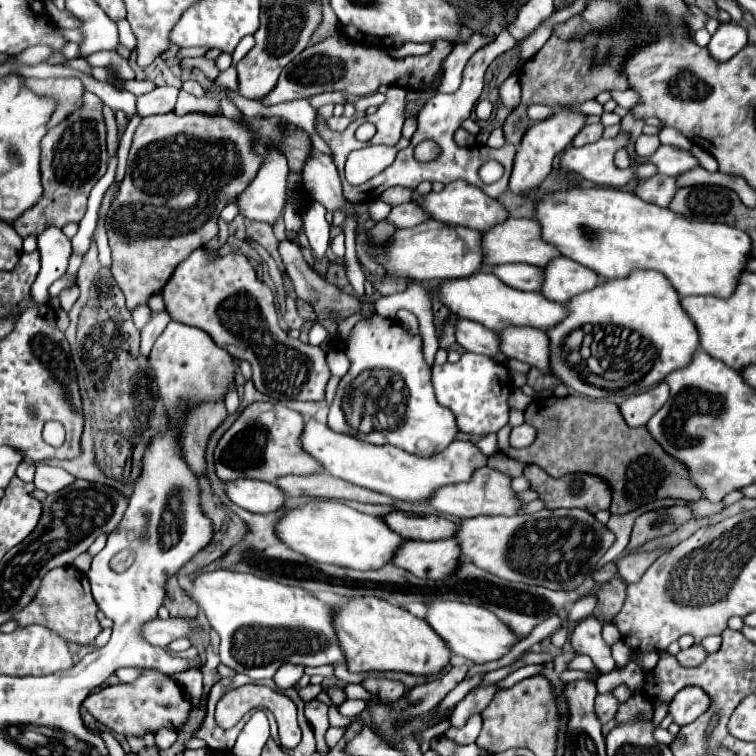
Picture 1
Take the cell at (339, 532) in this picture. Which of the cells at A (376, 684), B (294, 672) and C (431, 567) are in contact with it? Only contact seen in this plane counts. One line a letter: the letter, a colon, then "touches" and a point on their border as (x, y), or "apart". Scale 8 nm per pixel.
A: apart
B: apart
C: touches (395, 549)

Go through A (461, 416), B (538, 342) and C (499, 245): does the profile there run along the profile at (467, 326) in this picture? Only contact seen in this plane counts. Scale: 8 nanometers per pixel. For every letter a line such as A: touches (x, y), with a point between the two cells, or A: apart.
A: touches (480, 354)
B: touches (496, 342)
C: apart

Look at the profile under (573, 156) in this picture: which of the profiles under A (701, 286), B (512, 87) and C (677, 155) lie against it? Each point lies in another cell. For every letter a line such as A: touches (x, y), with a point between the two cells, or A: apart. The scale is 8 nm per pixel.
A: touches (603, 185)
B: apart
C: touches (648, 163)

